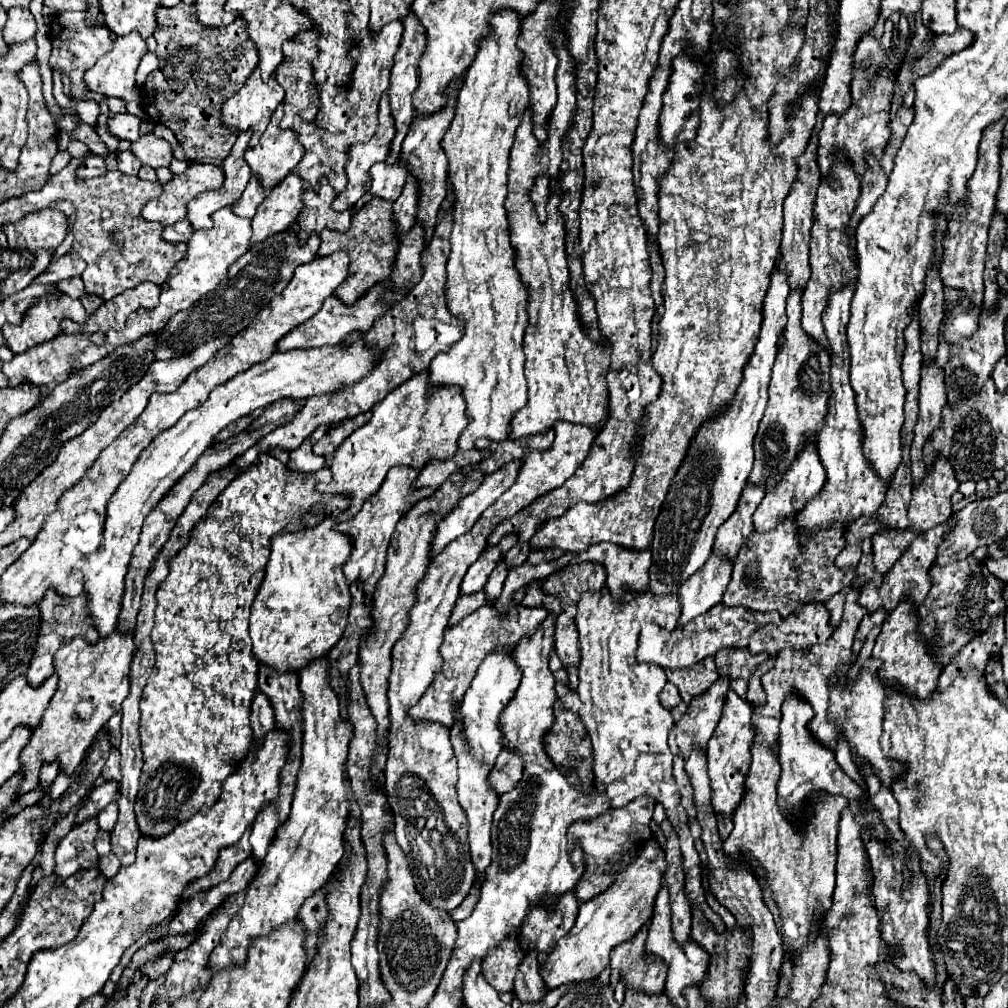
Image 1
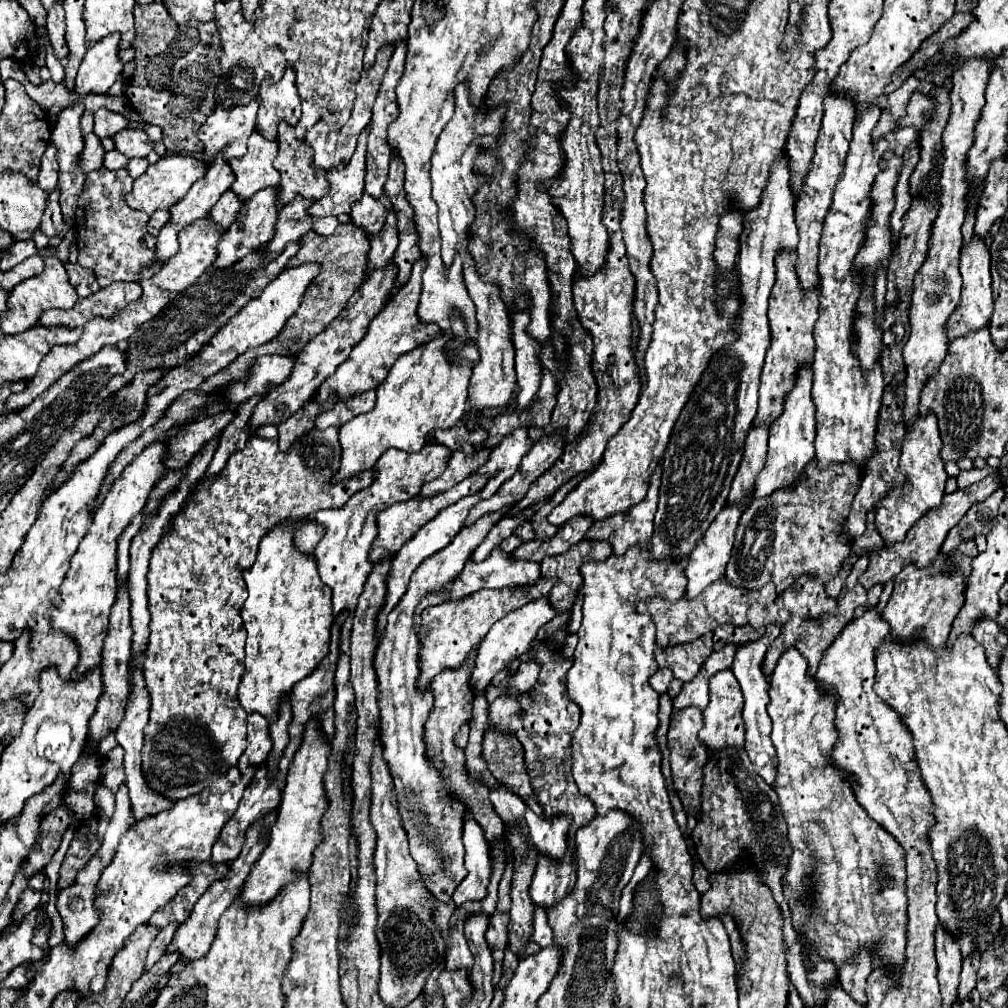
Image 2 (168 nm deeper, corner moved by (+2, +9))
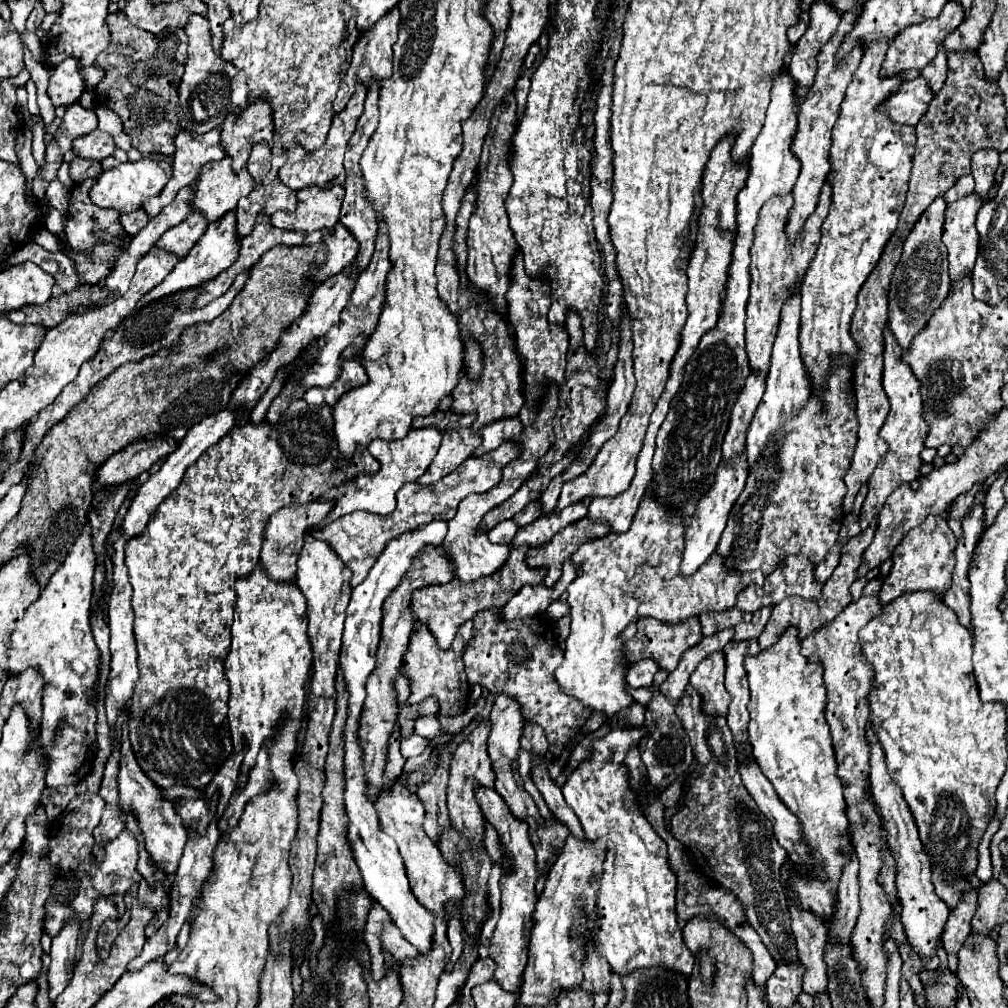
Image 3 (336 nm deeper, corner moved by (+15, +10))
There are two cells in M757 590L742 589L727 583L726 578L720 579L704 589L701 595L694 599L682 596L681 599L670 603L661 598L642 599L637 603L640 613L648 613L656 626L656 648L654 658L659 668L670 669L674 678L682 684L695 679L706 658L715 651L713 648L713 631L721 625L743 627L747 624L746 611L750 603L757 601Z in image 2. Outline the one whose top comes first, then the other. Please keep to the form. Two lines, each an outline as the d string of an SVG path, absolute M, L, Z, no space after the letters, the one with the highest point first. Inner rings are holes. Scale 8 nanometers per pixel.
M723 578L704 589L701 595L694 599L682 596L675 603L661 598L642 599L637 603L637 610L640 613L648 613L651 617L653 625L656 626L655 645L661 649L666 649L697 641L706 633L716 631L721 625L729 624L743 627L747 624L746 611L748 611L748 607L751 607L750 603L753 604L758 597L757 590L734 587L734 585L727 583L726 578Z
M713 632L706 633L697 641L661 649L655 648L654 658L659 668L670 669L674 678L682 684L695 679L699 669L704 665L706 658L710 657L715 649L713 648Z

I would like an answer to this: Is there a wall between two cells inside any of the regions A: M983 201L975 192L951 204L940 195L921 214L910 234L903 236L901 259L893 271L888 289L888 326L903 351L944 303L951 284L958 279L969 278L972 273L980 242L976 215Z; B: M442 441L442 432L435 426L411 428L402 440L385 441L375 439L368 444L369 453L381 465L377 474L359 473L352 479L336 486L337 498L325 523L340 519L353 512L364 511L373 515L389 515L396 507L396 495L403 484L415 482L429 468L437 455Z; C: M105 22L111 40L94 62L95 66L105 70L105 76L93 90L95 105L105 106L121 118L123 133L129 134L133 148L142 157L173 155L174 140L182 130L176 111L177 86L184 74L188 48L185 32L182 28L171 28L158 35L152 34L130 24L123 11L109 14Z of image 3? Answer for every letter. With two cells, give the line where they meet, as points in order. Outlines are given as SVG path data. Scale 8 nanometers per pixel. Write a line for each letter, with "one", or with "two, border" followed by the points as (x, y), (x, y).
A: two, border (947, 203), (944, 209), (941, 240), (947, 250), (948, 274), (953, 281)
B: one
C: one

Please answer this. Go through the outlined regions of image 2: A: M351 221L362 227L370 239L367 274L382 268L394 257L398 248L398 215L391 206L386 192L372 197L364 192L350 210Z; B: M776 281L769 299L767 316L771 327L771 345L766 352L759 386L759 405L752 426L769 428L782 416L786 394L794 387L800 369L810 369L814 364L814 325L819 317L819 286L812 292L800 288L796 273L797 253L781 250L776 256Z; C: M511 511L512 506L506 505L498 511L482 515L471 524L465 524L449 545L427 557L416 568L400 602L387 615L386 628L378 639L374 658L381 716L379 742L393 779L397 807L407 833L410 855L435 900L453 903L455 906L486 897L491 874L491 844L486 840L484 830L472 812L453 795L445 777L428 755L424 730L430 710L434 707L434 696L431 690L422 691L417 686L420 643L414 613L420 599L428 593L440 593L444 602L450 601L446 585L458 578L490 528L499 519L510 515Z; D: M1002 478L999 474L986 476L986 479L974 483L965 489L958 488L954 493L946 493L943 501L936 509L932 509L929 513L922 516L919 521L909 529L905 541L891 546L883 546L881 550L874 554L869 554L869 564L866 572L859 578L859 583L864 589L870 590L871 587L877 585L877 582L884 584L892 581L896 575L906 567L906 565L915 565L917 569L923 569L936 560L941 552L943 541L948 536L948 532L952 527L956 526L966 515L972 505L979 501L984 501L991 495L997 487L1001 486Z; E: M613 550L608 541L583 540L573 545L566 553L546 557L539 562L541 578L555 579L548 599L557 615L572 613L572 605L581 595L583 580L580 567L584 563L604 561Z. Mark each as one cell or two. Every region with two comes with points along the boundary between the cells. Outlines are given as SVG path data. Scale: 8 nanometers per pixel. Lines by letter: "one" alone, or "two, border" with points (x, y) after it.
A: two, border (393, 210), (385, 218), (381, 229), (370, 236)
B: one
C: two, border (466, 809), (462, 818), (461, 833), (466, 874), (451, 894), (451, 902)
D: one
E: one

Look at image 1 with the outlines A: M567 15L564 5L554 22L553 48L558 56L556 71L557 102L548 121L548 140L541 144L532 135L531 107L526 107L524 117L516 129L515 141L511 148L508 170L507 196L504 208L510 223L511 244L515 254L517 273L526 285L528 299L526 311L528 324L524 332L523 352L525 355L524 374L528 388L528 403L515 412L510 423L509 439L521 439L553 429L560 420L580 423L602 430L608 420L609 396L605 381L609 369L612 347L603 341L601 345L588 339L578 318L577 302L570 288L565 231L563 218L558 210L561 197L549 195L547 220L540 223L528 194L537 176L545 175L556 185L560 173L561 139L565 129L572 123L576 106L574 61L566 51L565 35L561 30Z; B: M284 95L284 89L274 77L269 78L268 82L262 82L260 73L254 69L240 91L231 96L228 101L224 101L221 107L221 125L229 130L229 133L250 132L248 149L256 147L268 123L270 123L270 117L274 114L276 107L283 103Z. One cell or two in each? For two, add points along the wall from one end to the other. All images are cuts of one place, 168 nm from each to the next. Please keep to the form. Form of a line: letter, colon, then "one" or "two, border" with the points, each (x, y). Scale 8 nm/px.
A: one
B: one

